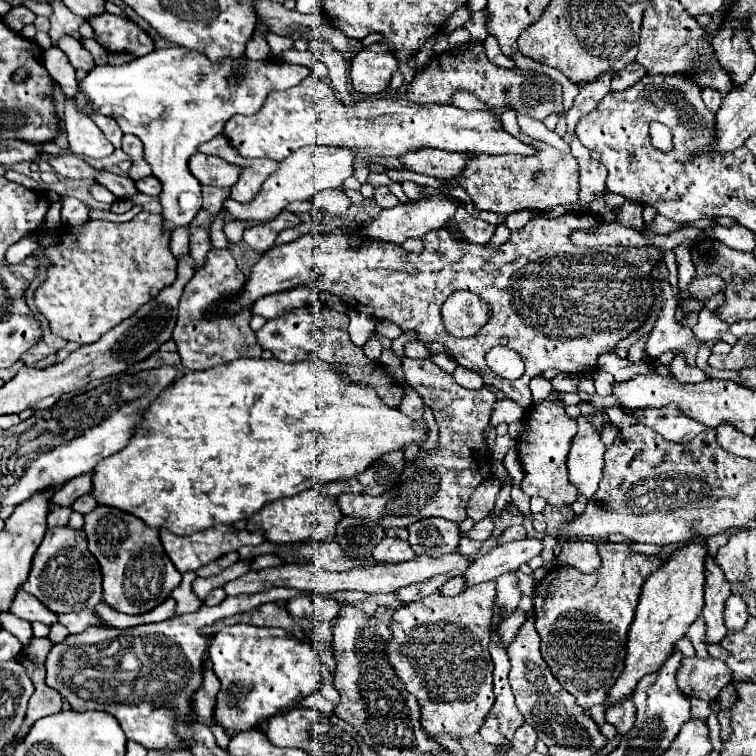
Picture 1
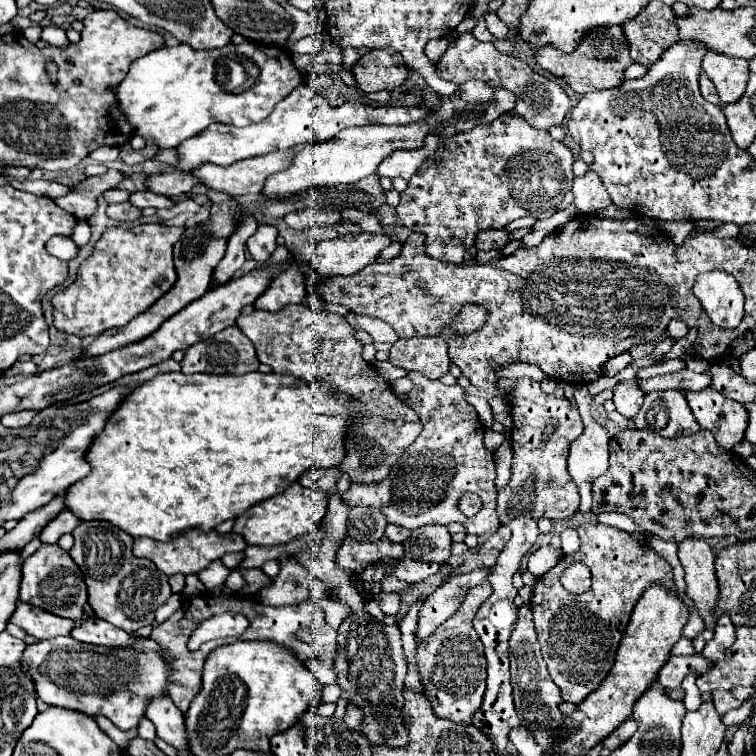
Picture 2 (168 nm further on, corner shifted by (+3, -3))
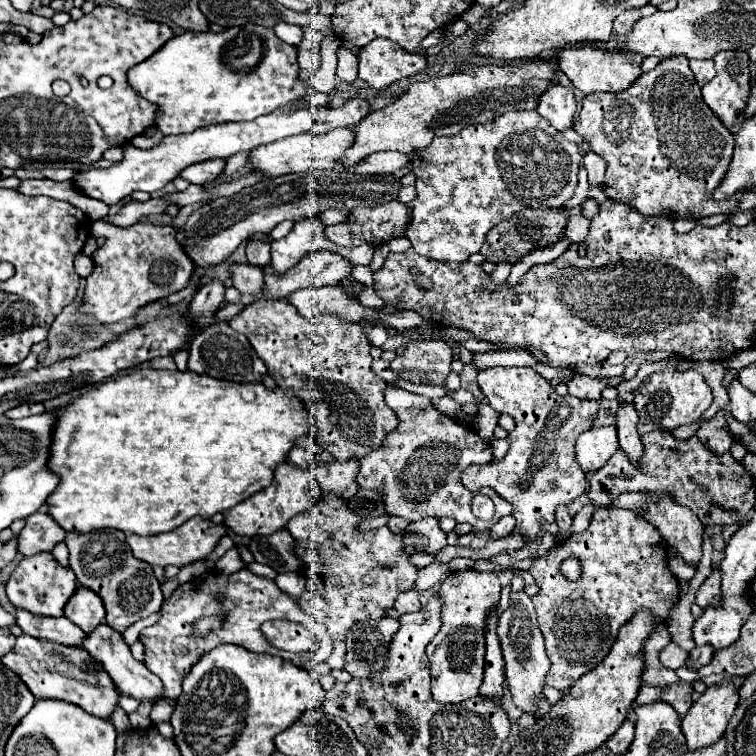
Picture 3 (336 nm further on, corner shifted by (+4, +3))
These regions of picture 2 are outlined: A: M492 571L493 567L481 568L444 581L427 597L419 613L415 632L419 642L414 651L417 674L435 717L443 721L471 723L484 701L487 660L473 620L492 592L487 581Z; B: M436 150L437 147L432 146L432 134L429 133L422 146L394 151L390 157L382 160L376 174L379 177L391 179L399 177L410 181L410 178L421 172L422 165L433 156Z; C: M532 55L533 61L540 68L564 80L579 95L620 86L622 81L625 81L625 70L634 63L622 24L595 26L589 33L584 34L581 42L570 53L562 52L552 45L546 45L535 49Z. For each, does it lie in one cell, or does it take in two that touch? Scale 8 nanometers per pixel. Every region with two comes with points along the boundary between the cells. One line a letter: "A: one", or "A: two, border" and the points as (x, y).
A: two, border (486, 581), (472, 586), (455, 612), (440, 623), (429, 635), (419, 641)
B: one
C: one

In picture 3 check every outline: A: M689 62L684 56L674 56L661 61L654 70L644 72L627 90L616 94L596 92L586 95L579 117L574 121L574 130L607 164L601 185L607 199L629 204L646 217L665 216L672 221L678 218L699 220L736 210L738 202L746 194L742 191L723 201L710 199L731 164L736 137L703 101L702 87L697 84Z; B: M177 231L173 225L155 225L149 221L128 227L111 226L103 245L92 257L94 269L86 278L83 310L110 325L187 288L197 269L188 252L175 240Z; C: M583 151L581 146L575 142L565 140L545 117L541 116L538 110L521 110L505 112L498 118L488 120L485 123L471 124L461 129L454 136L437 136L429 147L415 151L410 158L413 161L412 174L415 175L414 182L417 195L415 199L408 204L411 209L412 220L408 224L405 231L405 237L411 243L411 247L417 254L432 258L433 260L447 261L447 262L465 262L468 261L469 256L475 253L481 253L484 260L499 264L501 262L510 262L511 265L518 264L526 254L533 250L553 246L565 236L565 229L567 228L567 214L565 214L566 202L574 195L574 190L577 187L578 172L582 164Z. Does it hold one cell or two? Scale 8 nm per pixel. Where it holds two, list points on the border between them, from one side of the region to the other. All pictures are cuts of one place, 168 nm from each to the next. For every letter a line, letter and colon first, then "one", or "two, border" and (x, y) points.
A: one
B: one
C: two, border (562, 207), (523, 207), (512, 213), (485, 235), (480, 252)

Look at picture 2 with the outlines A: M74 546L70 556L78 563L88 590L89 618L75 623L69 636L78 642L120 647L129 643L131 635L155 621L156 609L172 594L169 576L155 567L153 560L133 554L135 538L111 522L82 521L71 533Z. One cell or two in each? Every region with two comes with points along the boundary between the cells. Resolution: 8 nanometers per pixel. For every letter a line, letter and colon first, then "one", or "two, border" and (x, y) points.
A: two, border (91, 614), (95, 614), (111, 624), (124, 629), (130, 635)

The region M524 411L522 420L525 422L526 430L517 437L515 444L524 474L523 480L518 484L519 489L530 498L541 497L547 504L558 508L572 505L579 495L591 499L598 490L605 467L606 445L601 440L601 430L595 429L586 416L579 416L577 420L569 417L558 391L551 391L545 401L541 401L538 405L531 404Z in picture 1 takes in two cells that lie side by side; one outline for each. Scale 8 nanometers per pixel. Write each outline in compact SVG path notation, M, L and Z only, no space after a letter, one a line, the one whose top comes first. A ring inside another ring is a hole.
M551 391L545 401L538 405L531 404L524 409L526 430L516 439L517 454L523 468L523 480L518 484L519 489L530 498L541 497L553 507L567 507L579 497L577 487L568 479L567 459L571 442L575 437L578 424L575 418L566 413L563 399L558 391Z
M579 416L576 421L578 430L572 439L567 459L568 479L573 486L577 487L580 495L591 499L591 496L597 492L601 482L602 472L605 467L606 445L601 440L601 430L595 429L586 416Z

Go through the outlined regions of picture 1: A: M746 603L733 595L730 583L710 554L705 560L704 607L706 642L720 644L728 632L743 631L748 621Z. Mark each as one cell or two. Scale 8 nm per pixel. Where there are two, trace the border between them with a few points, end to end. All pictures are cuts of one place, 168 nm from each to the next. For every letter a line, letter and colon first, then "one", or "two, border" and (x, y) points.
A: two, border (731, 593), (725, 600), (723, 609), (723, 624), (728, 631)

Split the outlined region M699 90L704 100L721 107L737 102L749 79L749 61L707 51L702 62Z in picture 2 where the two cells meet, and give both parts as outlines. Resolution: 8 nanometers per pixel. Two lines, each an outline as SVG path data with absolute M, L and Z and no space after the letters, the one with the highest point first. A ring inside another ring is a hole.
M707 51L701 65L707 78L714 84L722 104L737 102L744 94L749 79L749 61L730 58L719 52Z
M701 72L699 77L699 90L702 97L704 97L704 100L711 102L711 104L715 104L715 106L722 106L722 103L718 96L718 92L717 90L715 90L712 81L710 81L710 79L707 78L705 72Z

